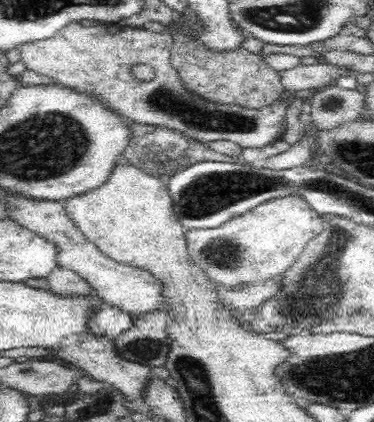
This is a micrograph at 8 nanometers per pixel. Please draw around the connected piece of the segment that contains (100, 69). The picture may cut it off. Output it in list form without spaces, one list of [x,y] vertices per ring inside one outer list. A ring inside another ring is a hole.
[[[119,22],[99,23],[96,26],[82,26],[71,23],[60,28],[51,38],[32,40],[20,46],[21,61],[27,68],[38,74],[52,78],[58,85],[70,88],[80,95],[86,95],[90,100],[98,101],[107,111],[117,115],[122,120],[136,122],[142,125],[153,125],[174,130],[188,138],[201,143],[214,140],[230,140],[237,142],[242,148],[262,148],[285,133],[280,130],[280,121],[285,117],[287,100],[281,99],[262,108],[242,106],[235,102],[218,102],[200,96],[190,90],[181,79],[179,72],[171,65],[171,54],[174,44],[173,33],[169,28],[162,32],[151,32],[143,27],[134,28]],[[150,63],[157,70],[156,78],[147,83],[140,83],[126,73],[126,64]]]

